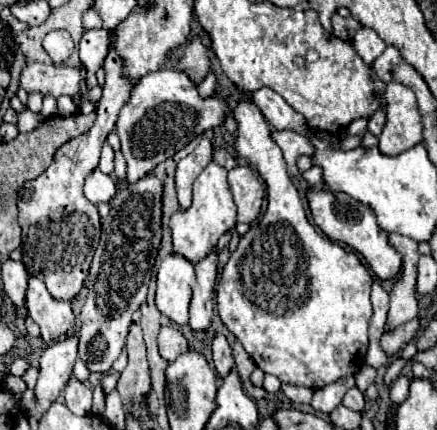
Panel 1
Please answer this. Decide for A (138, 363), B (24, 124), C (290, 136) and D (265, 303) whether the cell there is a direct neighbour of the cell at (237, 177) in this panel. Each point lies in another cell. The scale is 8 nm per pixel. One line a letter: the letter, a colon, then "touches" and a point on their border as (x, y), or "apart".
A: apart
B: apart
C: apart
D: touches (258, 174)

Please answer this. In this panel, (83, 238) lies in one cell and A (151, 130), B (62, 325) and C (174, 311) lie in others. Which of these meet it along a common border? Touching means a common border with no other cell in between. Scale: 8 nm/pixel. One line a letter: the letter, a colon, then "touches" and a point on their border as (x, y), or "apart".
A: touches (125, 104)
B: touches (48, 291)
C: apart

